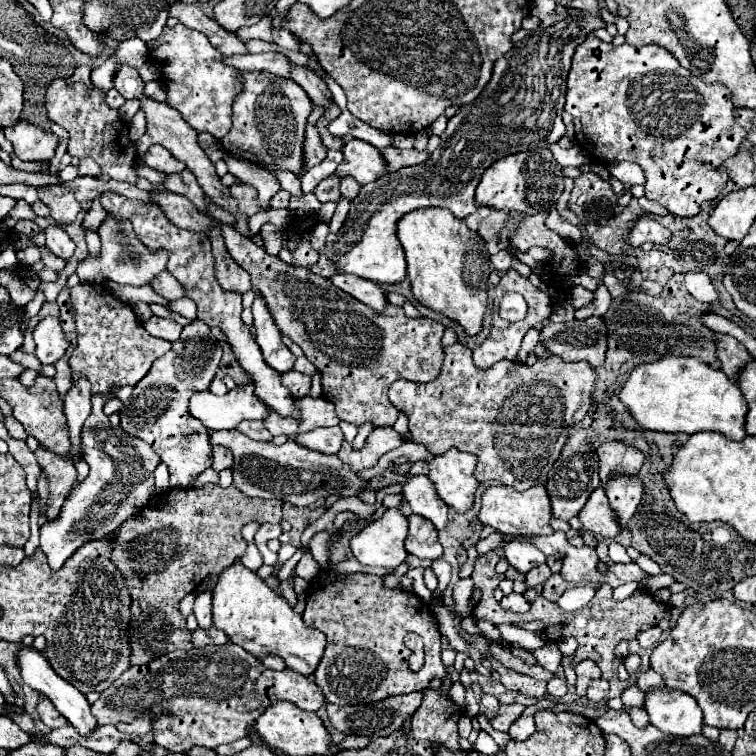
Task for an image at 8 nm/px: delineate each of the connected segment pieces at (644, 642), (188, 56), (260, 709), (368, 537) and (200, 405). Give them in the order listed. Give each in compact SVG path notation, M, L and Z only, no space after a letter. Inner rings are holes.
M650 627L650 629L642 631L636 639L638 639L638 643L642 647L656 647L660 643L660 639L662 639L662 629L660 627Z
M182 23L166 27L158 39L150 41L148 55L160 63L160 83L166 89L166 103L198 133L206 131L214 139L222 139L232 123L232 101L242 91L240 71L224 65L222 53L216 53L206 35Z
M234 643L208 645L204 649L172 651L142 667L130 667L116 679L92 705L98 725L132 723L132 719L150 713L158 715L152 723L154 739L160 747L176 753L196 745L214 749L218 745L248 737L254 721L276 701L290 701L304 711L318 711L326 699L322 689L296 671L272 671L260 659L244 653ZM160 709L172 709L172 717L162 717Z
M388 509L380 519L372 521L370 529L364 529L350 541L351 551L362 565L396 569L406 561L404 539L408 535L408 519L400 509Z
M252 385L236 387L224 397L216 397L210 391L194 393L188 405L188 413L210 431L230 431L236 429L236 425L244 419L264 419L268 415L258 397L254 397Z

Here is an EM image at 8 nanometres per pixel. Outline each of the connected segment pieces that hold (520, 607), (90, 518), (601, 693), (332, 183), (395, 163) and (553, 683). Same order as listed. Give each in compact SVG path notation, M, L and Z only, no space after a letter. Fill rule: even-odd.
M510 593L510 595L502 597L500 605L506 611L514 611L514 613L526 613L530 609L530 603L526 601L526 597L524 595L518 595L518 593Z
M96 393L92 395L92 413L86 419L80 435L82 459L90 465L88 477L72 489L64 501L60 515L54 521L48 521L40 529L40 549L44 551L48 565L60 569L64 561L88 541L102 539L108 533L114 533L132 513L138 513L154 495L154 469L158 465L158 455L154 449L120 427L112 427L108 417L102 413L104 403L114 399L116 393ZM106 445L120 445L118 453L106 453Z
M596 679L588 685L588 693L586 697L592 701L592 703L598 703L602 701L604 697L608 697L608 681L606 679Z
M330 175L328 179L324 179L324 181L316 187L314 195L318 197L320 203L326 203L326 201L338 201L338 199L340 199L340 189L338 189L338 185L340 185L338 177L336 177L336 175Z
M384 147L380 149L384 161L386 161L386 171L398 171L402 167L412 167L420 165L424 159L430 155L426 151L416 151L416 149L396 149L396 147Z
M558 677L550 679L550 681L548 681L548 693L550 693L552 697L556 697L556 695L566 695L566 693L568 693L566 681L562 681L562 679L558 679Z

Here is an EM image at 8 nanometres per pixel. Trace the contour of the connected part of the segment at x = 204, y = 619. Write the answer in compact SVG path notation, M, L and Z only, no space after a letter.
M212 589L202 591L194 601L194 615L200 627L212 625Z

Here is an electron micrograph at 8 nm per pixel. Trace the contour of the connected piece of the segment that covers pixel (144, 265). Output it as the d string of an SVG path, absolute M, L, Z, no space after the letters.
M108 217L100 229L98 235L102 239L102 255L100 257L88 257L84 263L78 265L76 273L80 277L82 283L102 283L102 277L116 281L120 285L148 285L160 271L164 271L166 253L148 253L148 249L144 249L144 245L140 245L140 241L136 241L136 237L132 237L132 233L128 233L128 225L120 223L120 221L112 221L112 217Z

